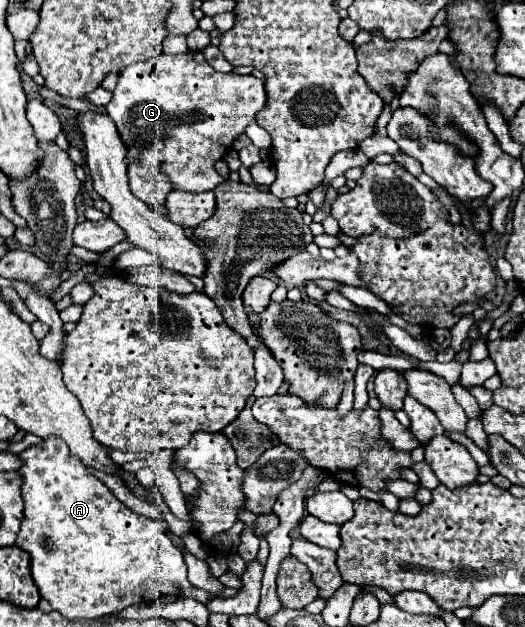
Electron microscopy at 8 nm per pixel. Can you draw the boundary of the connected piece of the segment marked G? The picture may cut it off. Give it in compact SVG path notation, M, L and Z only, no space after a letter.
M187 50L181 54L159 54L147 62L127 66L119 74L113 98L105 108L127 146L127 160L141 160L145 166L163 168L173 182L173 190L205 192L223 182L223 176L213 168L215 162L221 160L233 140L241 136L251 122L255 122L255 114L265 106L265 102L267 94L259 78L239 76L235 72L215 72L201 52Z

